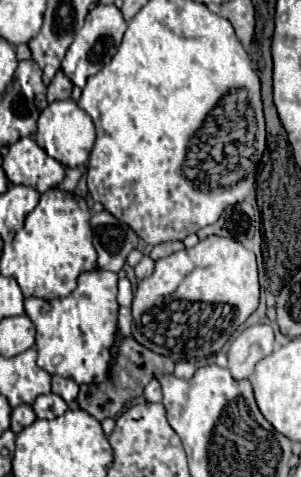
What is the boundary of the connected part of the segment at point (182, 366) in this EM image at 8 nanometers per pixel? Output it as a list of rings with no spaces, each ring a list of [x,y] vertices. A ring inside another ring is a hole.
[[[178,361],[176,369],[174,369],[174,375],[180,377],[180,379],[188,379],[188,377],[194,375],[194,371],[196,371],[194,363],[190,363],[190,361]]]

